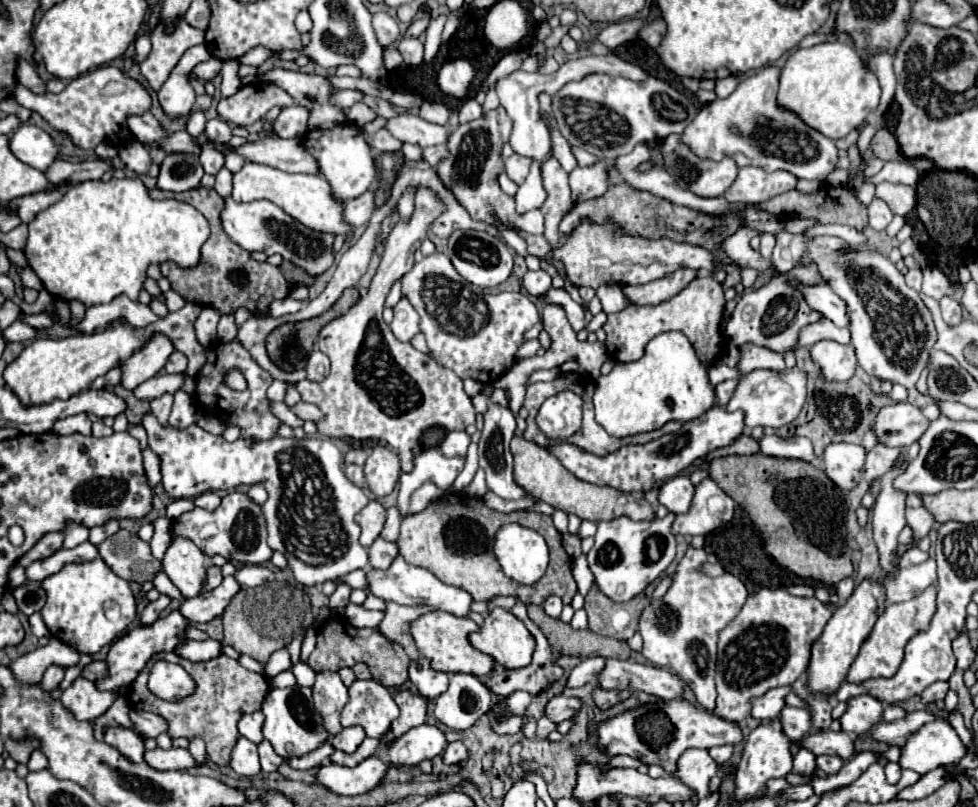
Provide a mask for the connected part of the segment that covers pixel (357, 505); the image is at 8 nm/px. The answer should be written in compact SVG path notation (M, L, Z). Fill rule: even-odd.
M146 414L144 424L148 432L150 448L160 458L162 486L172 498L196 498L208 490L232 490L240 484L262 484L268 492L268 500L262 504L262 514L268 528L268 546L288 560L296 582L302 586L316 586L326 580L338 580L348 572L368 566L368 548L358 544L360 526L354 516L368 504L368 496L362 488L354 486L342 470L342 454L328 438L282 438L274 436L270 440L238 438L236 442L226 442L224 436L214 436L200 426L188 426L186 430L172 430L160 426L152 414Z

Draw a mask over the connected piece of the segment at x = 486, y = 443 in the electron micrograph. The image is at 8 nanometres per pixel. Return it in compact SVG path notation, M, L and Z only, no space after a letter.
M490 402L488 410L484 412L484 428L482 428L482 438L478 442L478 456L480 456L480 468L486 472L488 488L504 500L516 500L526 496L526 492L512 478L512 454L508 444L514 436L514 430L516 430L514 414L508 408Z

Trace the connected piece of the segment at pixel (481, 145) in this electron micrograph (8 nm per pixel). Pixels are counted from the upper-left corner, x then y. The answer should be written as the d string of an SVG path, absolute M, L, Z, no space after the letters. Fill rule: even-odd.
M502 106L496 110L484 112L484 116L474 122L458 124L446 142L450 156L436 166L436 174L440 182L454 194L460 206L466 208L472 220L480 220L488 226L496 226L496 222L500 222L514 232L522 230L526 234L540 236L544 234L544 216L540 208L528 210L526 214L518 214L514 198L506 196L498 184L498 174L504 172L502 146L508 142L510 132L512 132L512 120L508 118Z

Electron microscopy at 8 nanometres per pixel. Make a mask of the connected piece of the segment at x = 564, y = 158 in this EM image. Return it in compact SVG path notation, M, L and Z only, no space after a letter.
M558 130L552 132L552 152L554 152L554 158L562 164L562 168L566 172L570 172L570 170L574 170L578 166L574 154L570 150L570 144L562 138L562 134Z

